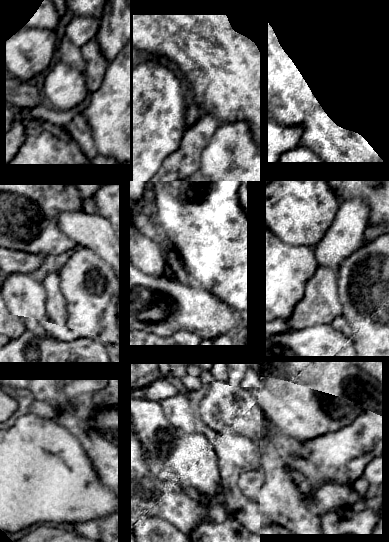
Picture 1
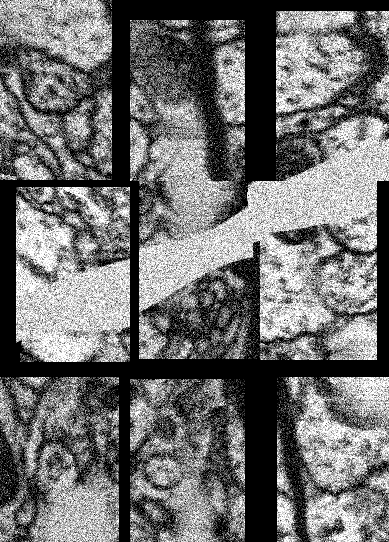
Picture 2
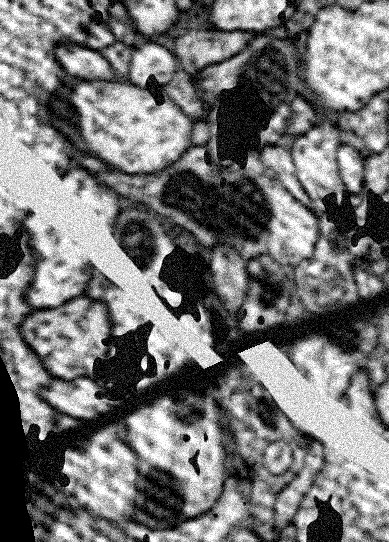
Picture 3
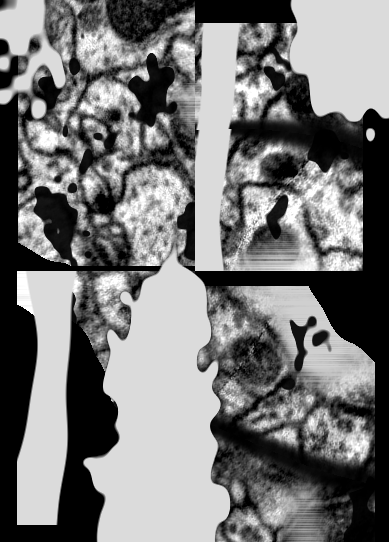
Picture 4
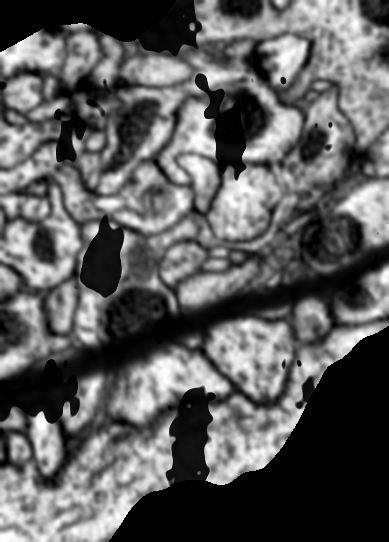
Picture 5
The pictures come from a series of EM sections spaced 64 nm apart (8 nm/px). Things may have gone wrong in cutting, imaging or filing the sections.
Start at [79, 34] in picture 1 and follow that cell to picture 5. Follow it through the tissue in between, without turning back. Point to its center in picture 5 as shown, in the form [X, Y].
[19, 448]

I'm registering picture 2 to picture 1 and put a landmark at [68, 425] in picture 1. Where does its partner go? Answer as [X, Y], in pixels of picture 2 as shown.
[89, 252]

